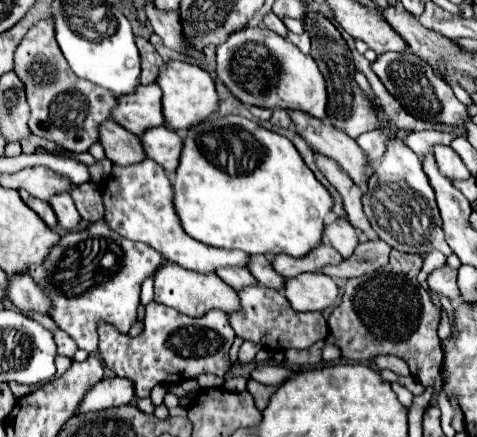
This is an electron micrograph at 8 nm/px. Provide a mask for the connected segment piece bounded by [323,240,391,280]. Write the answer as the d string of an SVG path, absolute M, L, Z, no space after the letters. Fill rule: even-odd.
M383 240L363 242L357 246L351 258L343 260L337 266L325 266L323 274L331 276L333 280L349 280L349 278L365 276L367 272L373 272L375 268L381 268L383 264L387 264L389 252L391 252L391 246L385 244Z

